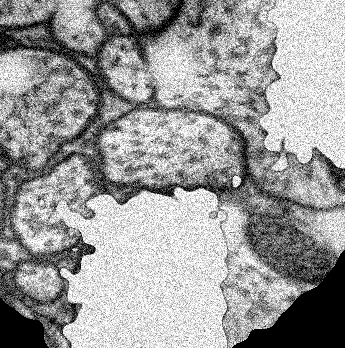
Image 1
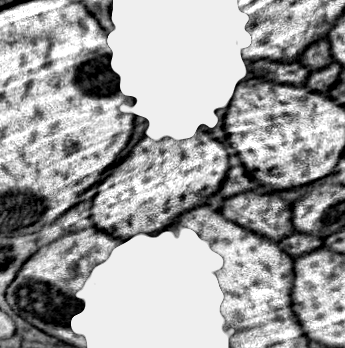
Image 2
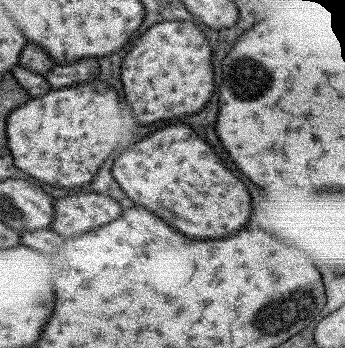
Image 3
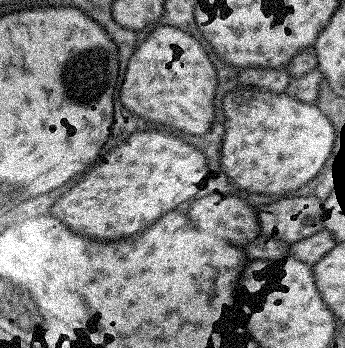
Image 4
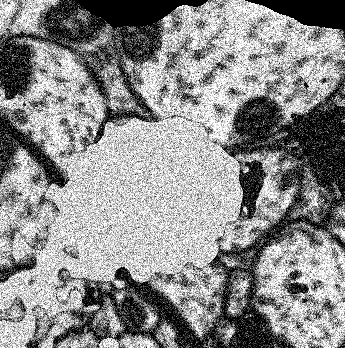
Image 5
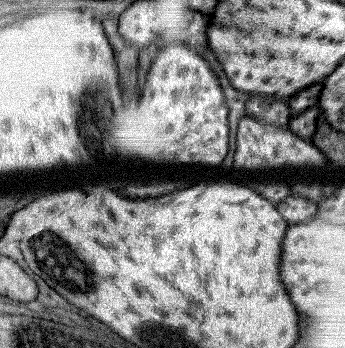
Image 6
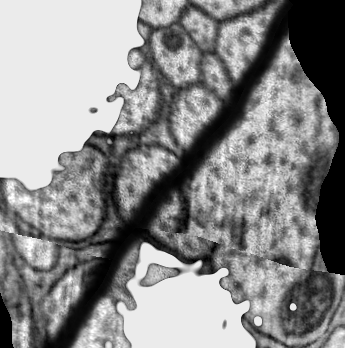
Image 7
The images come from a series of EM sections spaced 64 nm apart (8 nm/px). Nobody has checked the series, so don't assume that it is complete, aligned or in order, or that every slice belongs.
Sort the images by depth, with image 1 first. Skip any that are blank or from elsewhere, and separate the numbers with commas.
1, 4, 7, 6, 2, 3, 5

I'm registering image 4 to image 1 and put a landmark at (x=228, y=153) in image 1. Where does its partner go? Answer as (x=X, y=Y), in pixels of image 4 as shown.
(x=76, y=213)

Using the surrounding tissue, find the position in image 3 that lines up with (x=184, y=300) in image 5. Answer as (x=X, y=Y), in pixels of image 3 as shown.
(x=67, y=123)

